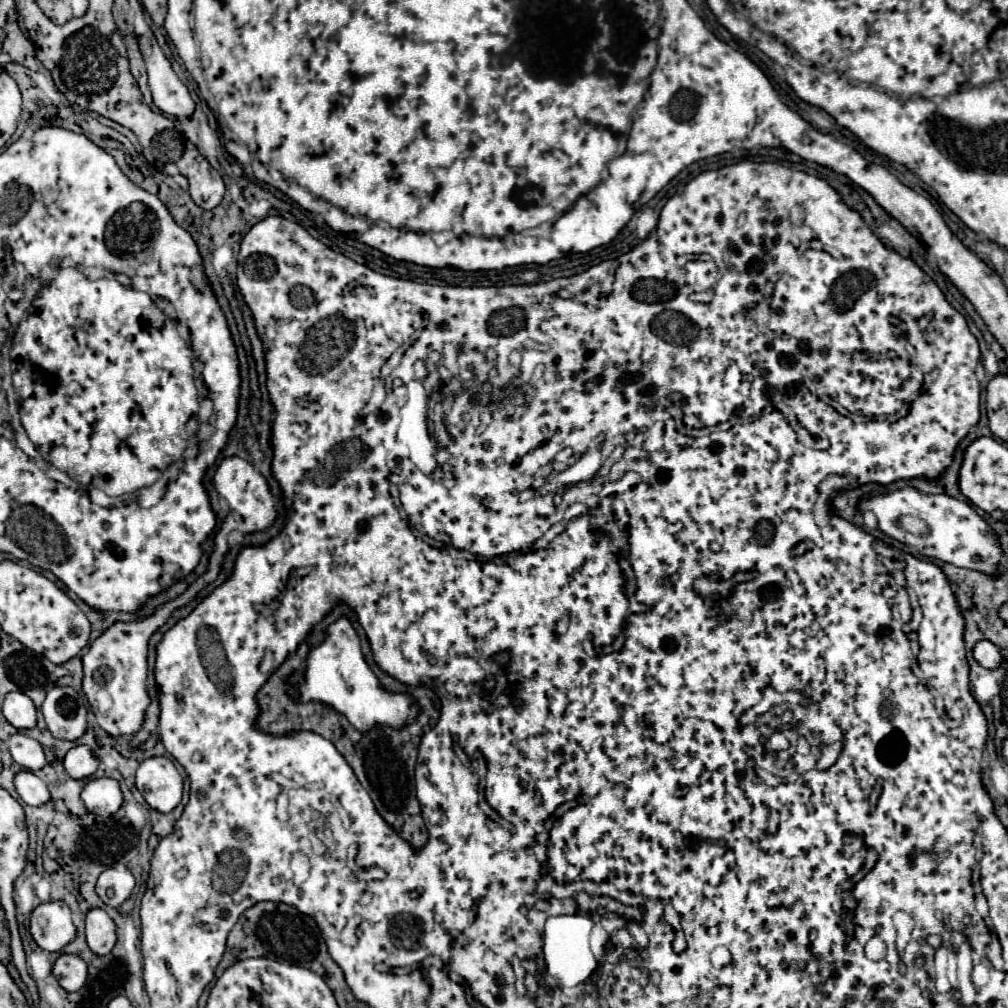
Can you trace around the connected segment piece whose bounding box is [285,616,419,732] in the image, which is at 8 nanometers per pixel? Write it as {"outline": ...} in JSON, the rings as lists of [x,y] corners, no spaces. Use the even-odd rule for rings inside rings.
{"outline":[[[341,616],[327,628],[323,642],[307,654],[305,670],[301,674],[293,672],[287,678],[285,688],[293,702],[321,702],[331,706],[359,732],[369,732],[377,726],[391,726],[399,730],[405,724],[413,724],[419,716],[419,706],[409,692],[389,692],[379,684],[379,678],[363,658],[361,640],[347,616]]]}

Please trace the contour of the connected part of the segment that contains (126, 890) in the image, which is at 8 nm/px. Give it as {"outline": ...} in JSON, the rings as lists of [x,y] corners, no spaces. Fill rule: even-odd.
{"outline":[[[117,864],[117,866],[111,866],[107,868],[105,872],[99,874],[99,880],[97,880],[97,896],[107,904],[107,906],[121,906],[133,892],[135,888],[135,878],[133,874]]]}

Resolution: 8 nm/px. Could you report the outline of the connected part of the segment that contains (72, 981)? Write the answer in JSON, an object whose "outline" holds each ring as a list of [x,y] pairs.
{"outline":[[[61,954],[55,960],[53,974],[67,992],[75,992],[87,980],[87,964],[75,954]]]}

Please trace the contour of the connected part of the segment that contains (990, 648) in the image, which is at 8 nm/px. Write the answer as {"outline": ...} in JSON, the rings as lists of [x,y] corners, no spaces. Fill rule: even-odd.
{"outline":[[[979,640],[973,646],[973,658],[983,668],[997,668],[999,666],[999,650],[989,640]]]}

